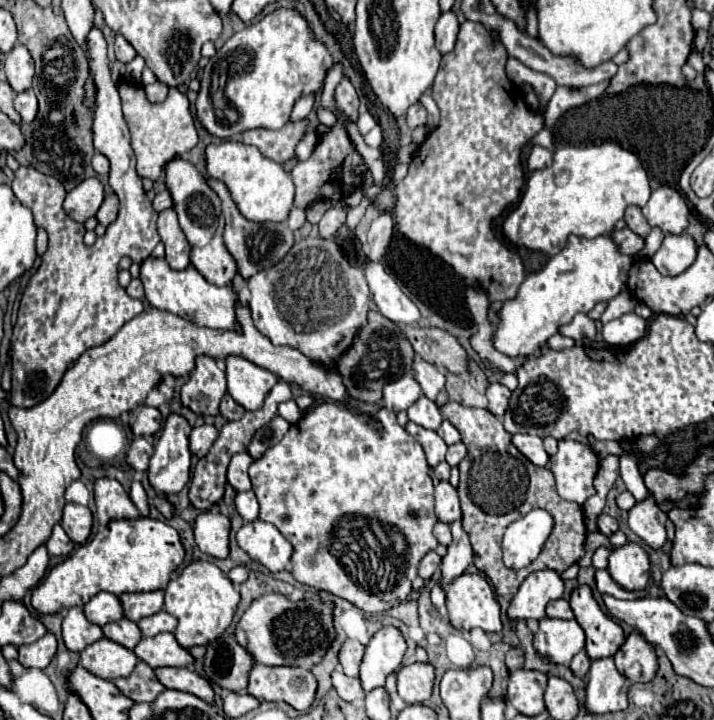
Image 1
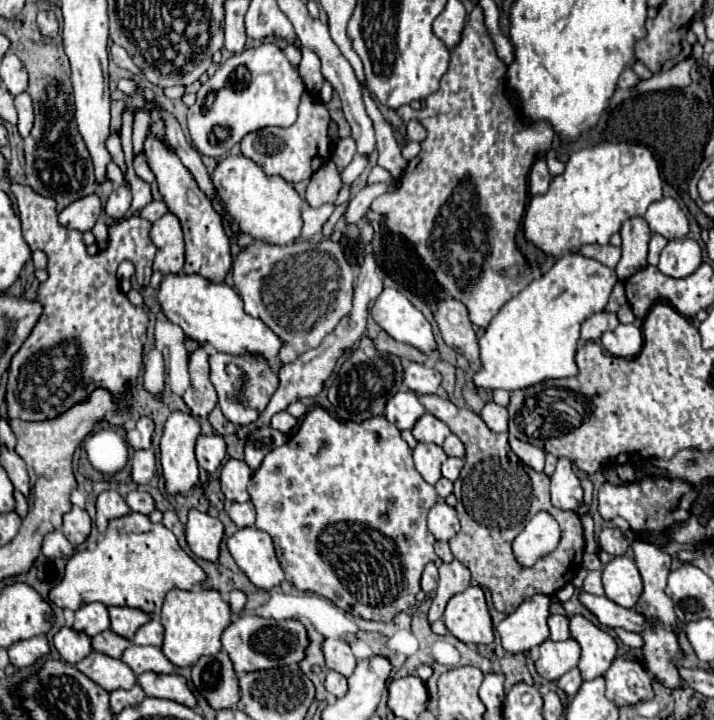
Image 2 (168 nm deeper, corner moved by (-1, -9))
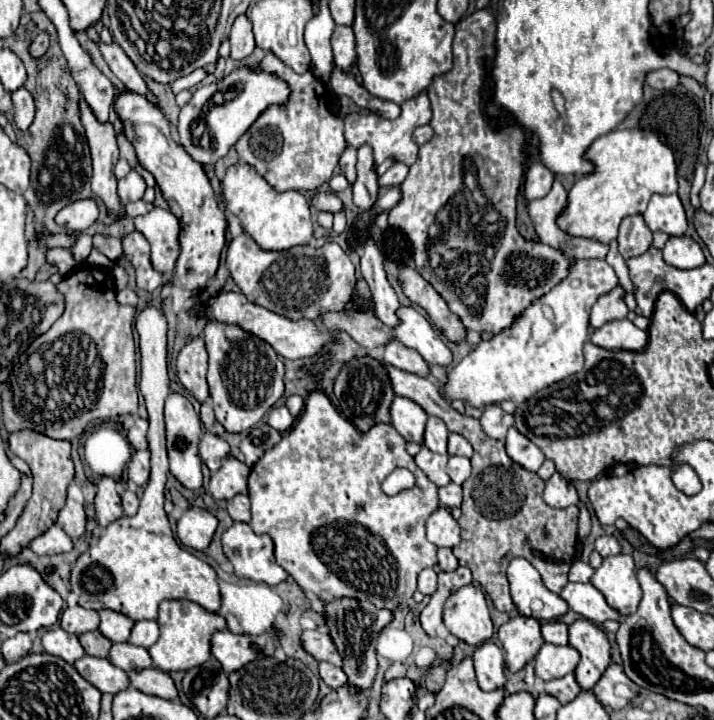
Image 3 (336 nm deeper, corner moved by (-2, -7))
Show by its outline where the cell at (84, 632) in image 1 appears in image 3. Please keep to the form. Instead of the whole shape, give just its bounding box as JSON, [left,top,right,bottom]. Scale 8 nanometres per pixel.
[42,627,84,663]

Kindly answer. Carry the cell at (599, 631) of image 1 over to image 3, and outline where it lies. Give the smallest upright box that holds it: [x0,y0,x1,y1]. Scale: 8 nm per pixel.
[570,619,610,691]

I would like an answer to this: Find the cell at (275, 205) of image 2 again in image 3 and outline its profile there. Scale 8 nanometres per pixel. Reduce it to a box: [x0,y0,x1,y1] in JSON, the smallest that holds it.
[224,163,314,251]

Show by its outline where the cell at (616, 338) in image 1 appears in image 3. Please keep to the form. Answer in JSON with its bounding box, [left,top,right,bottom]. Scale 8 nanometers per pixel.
[590,321,648,351]

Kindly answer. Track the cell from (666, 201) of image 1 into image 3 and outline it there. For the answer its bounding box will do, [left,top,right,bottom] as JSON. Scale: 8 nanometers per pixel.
[642,195,686,235]

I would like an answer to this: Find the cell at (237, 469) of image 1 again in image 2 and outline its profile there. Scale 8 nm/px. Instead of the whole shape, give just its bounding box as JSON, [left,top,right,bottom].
[221,459,251,503]

